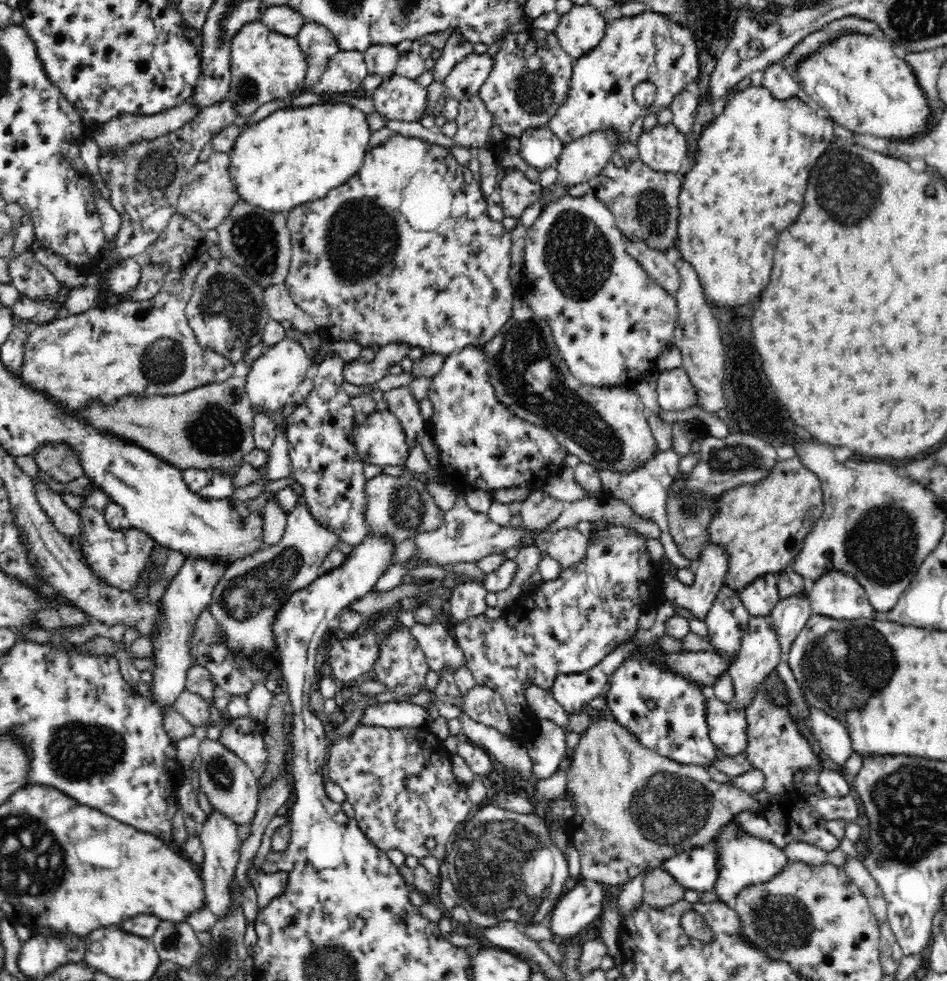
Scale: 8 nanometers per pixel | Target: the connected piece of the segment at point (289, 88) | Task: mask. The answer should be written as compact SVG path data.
M261 20L243 24L235 32L230 48L231 92L227 98L236 102L239 116L247 117L271 100L298 92L306 80L306 57L297 39L277 36Z

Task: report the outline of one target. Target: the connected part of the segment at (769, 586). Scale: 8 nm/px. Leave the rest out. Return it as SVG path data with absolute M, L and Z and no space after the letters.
M774 574L754 580L746 588L740 590L739 596L749 615L752 616L770 615L778 600L781 600Z

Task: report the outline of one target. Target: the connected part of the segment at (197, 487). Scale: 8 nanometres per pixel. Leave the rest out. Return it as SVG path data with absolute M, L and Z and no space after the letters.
M244 456L241 460L241 464L238 463L233 473L224 473L216 467L210 467L205 469L200 468L187 468L182 470L183 479L188 484L190 489L200 493L206 497L231 497L236 486L236 474L237 470L240 470L244 464L248 463L248 458Z

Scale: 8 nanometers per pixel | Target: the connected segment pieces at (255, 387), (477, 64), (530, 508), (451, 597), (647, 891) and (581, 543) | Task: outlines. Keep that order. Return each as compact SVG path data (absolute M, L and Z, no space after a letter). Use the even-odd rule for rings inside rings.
M289 335L286 339L265 347L262 356L250 364L250 371L245 377L245 389L252 406L262 408L264 412L280 413L293 402L294 392L306 380L312 365L304 345Z
M472 53L462 62L458 62L450 75L444 80L447 90L446 98L457 98L459 102L472 98L489 80L490 72L494 68L495 56L487 53Z
M534 490L522 501L522 527L529 532L542 532L562 514L566 504L548 496L542 490Z
M475 581L451 585L446 597L449 602L450 616L459 623L470 616L484 614L489 608L486 604L488 593L484 584Z
M659 866L648 870L643 882L644 902L656 910L662 910L683 900L684 890Z
M566 528L551 535L545 552L567 569L586 556L587 537L576 528Z

